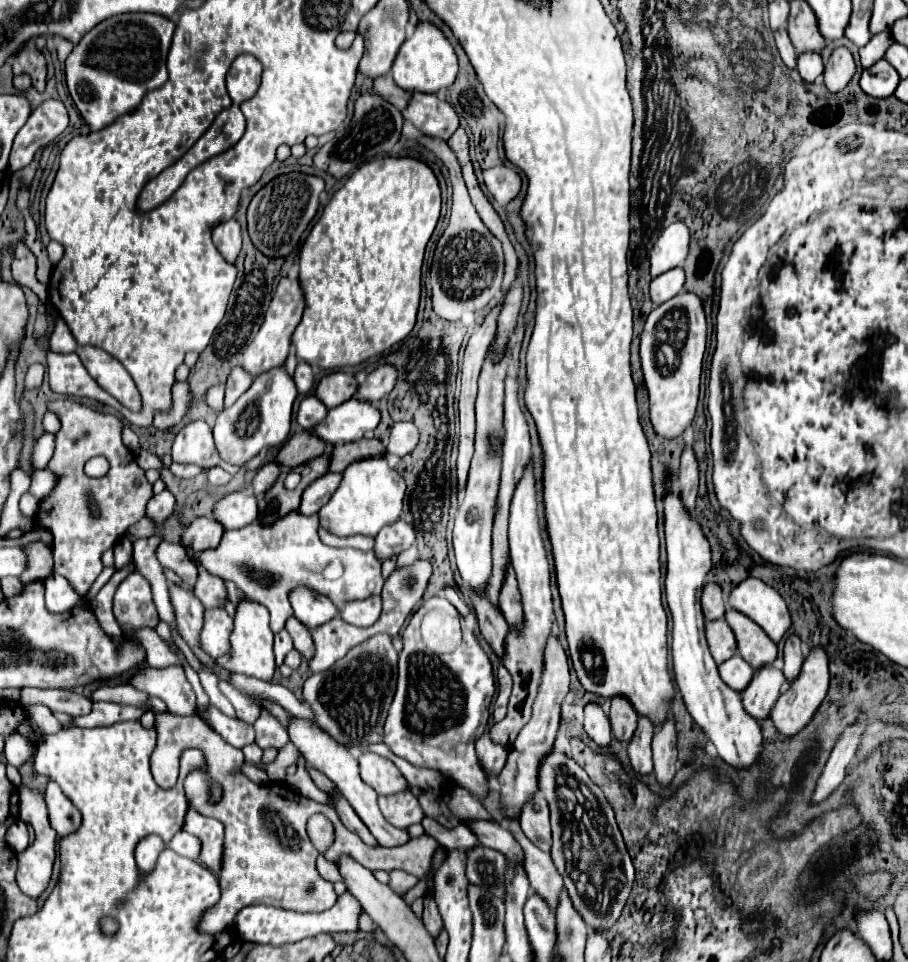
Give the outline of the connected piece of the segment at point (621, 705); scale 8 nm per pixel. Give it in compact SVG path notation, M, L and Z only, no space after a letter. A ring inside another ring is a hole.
M616 696L610 700L610 724L612 724L612 732L618 740L622 742L628 742L636 730L636 720L638 720L638 714L634 712L634 706L622 696Z

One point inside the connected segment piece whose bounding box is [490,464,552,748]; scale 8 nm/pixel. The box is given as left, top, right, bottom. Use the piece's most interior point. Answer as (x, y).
(523, 657)

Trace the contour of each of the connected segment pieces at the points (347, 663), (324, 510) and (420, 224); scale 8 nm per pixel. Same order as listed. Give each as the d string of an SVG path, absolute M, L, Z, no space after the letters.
M376 634L354 646L328 672L312 674L304 682L304 702L314 710L318 726L358 758L368 752L370 744L382 742L382 728L396 692L396 680L398 652L390 636Z
M370 458L356 462L344 470L344 480L336 494L318 512L320 526L334 536L376 536L384 526L390 526L402 516L402 500L406 484L402 476L388 466L384 458Z
M382 156L376 158L364 166L360 166L346 182L340 190L336 190L336 194L332 196L332 200L328 202L328 206L324 208L320 220L312 226L308 238L302 244L300 256L298 256L298 280L300 280L300 288L304 292L304 316L300 320L300 324L296 326L294 334L292 334L292 344L296 348L296 356L304 362L308 362L310 366L318 366L322 370L338 370L344 366L356 366L364 360L368 360L374 354L380 354L382 350L390 348L392 344L404 340L414 324L416 324L416 314L418 314L418 304L420 304L420 292L422 292L422 284L420 284L420 268L422 268L422 258L424 258L424 250L426 244L436 228L440 216L440 186L438 180L434 176L434 172L420 160L414 158L390 158L390 156Z

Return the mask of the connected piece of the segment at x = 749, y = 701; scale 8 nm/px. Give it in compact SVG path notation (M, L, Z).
M774 666L758 668L752 676L752 682L740 692L746 712L752 714L756 720L766 718L772 710L772 704L780 696L780 688L784 680L786 680L784 674Z

